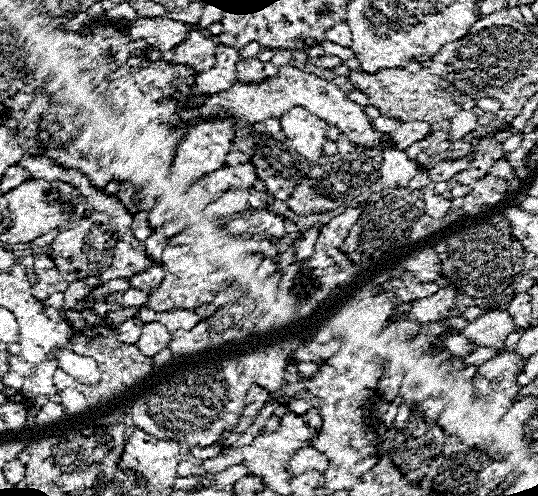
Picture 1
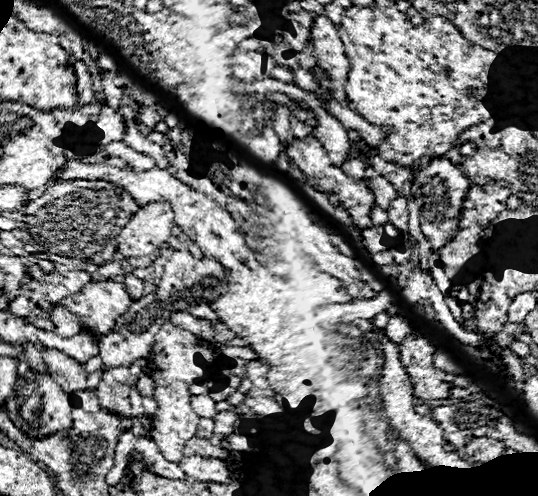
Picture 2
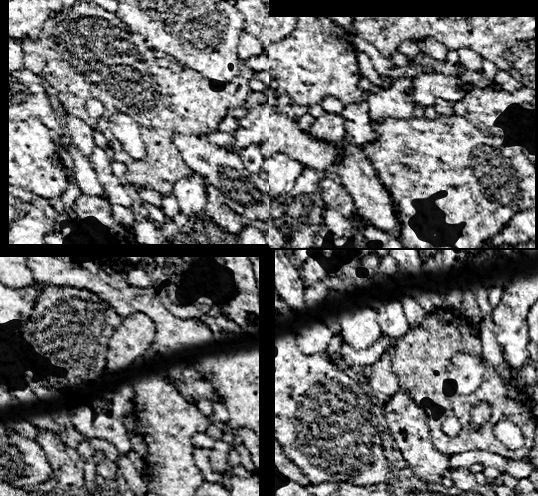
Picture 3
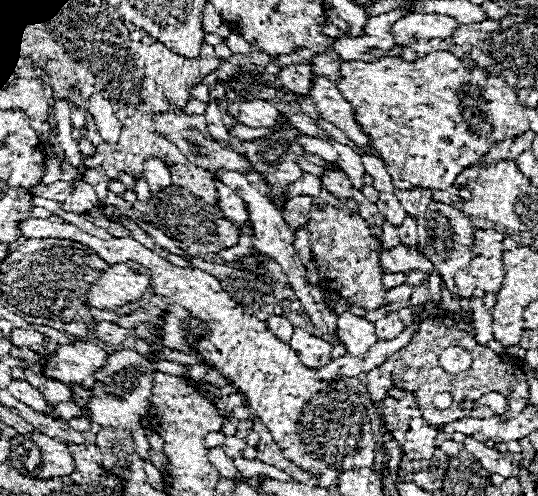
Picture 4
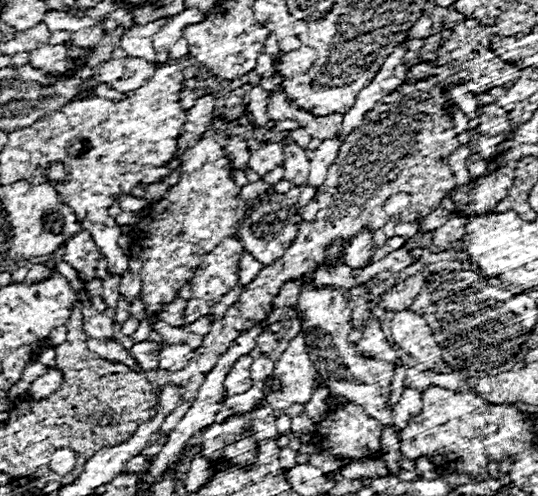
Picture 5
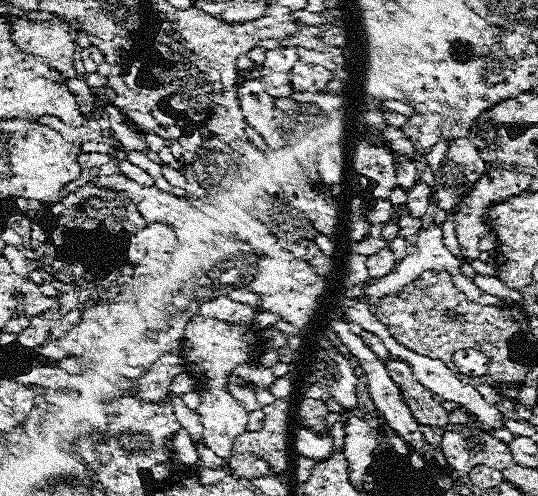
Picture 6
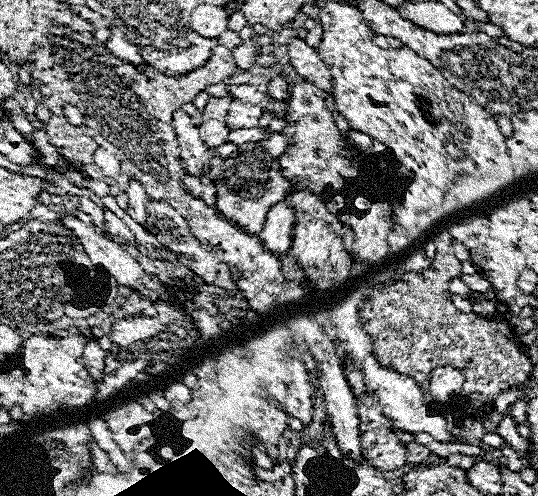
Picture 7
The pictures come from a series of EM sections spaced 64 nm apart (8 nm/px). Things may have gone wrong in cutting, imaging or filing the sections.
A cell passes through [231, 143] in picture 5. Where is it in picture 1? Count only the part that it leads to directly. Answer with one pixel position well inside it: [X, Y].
[252, 69]

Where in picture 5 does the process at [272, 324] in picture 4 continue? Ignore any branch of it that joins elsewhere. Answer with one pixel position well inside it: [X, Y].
[261, 368]

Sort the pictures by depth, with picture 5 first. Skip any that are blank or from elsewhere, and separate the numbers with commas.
5, 7, 6, 2, 4, 3, 1

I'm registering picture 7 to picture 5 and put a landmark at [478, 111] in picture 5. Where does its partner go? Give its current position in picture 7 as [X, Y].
[17, 69]

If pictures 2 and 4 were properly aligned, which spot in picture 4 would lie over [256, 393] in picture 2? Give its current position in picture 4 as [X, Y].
[263, 444]

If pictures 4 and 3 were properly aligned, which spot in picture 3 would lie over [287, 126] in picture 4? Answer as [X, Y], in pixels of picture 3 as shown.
[306, 189]

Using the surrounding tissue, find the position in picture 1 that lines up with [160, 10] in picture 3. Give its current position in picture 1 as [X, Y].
[428, 13]

